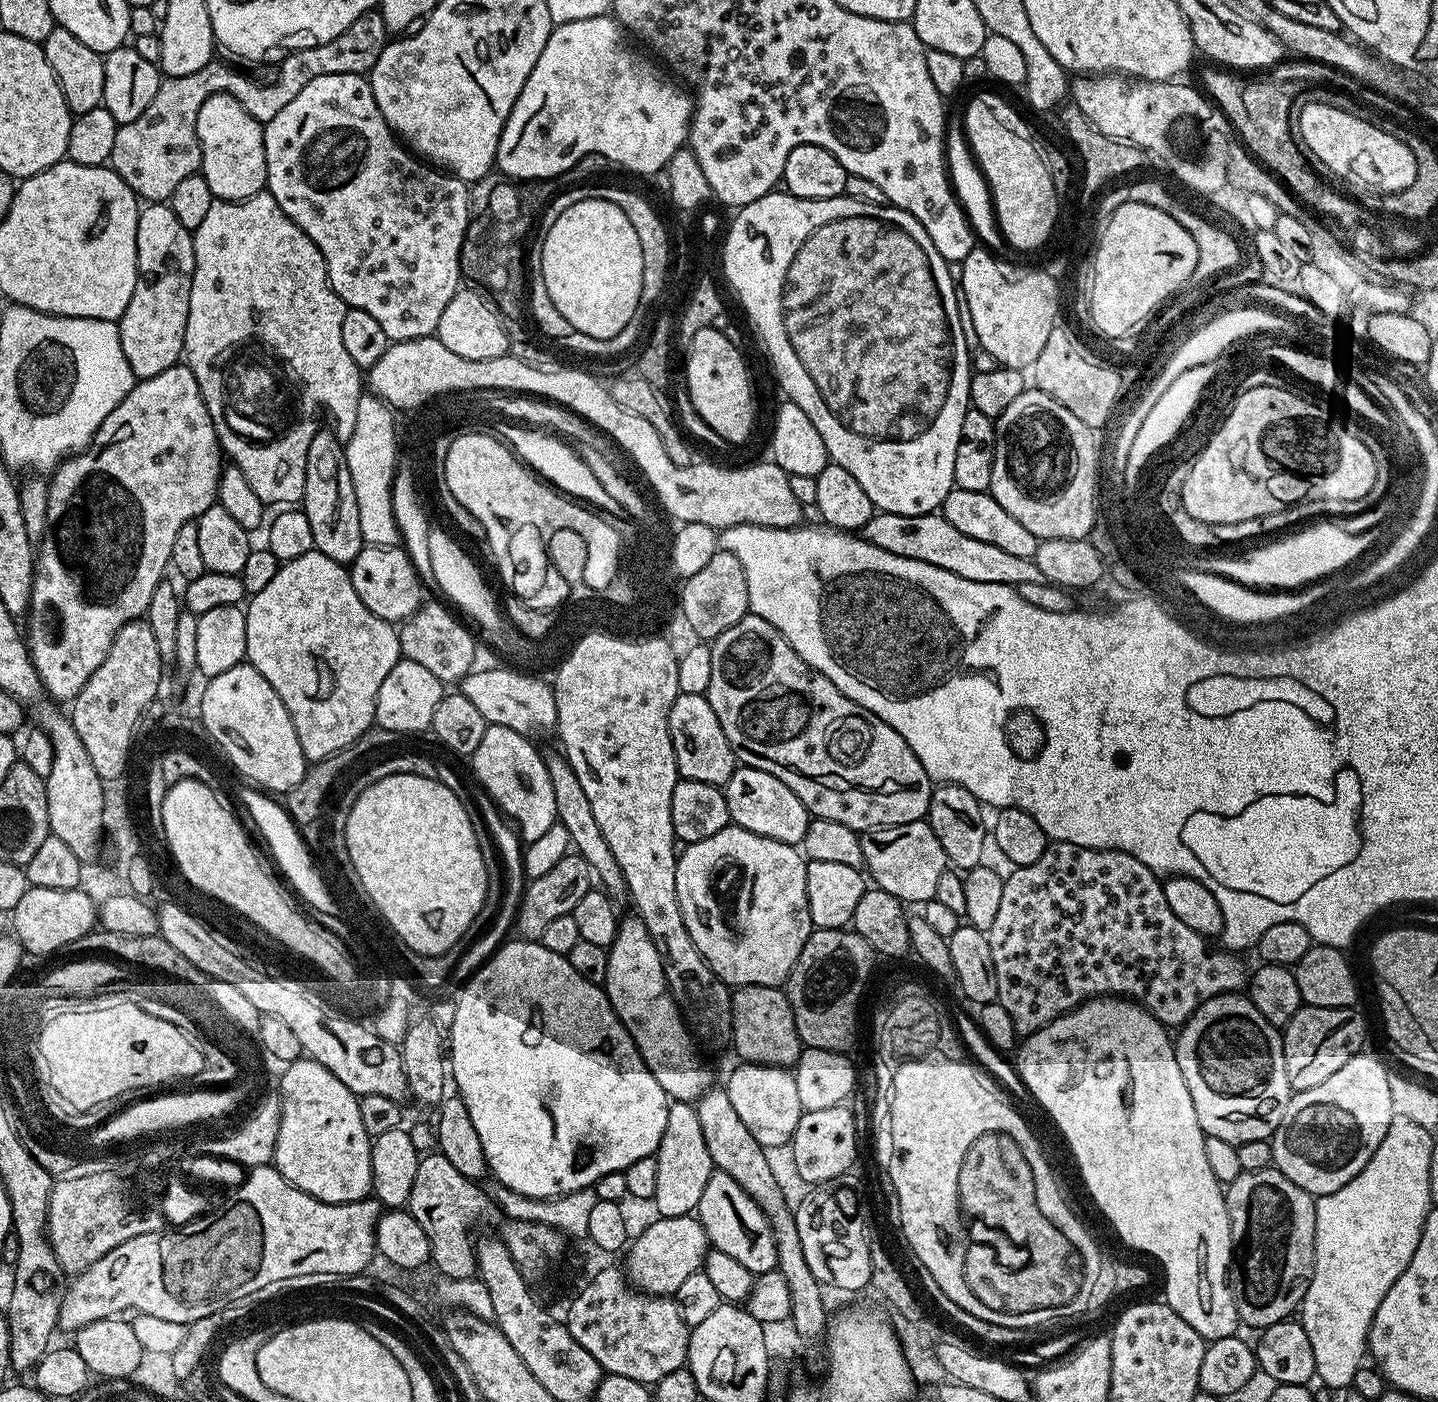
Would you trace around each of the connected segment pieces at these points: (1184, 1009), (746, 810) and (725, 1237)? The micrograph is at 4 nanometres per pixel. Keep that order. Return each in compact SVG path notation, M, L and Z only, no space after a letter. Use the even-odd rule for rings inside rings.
M1065 840L1049 843L1048 849L1042 854L1042 858L1038 858L1038 862L1030 862L1030 866L1016 867L1009 876L1004 877L1002 906L998 906L994 926L990 926L986 935L990 942L990 954L994 957L994 974L998 978L996 1000L1004 1007L1006 1014L1010 1014L1010 1022L1014 1022L1017 1033L1024 1038L1054 1022L1059 1016L1071 1012L1085 1000L1102 996L1115 996L1138 1002L1158 1023L1176 1030L1192 1017L1194 1010L1198 1010L1200 1004L1215 996L1239 993L1243 989L1240 987L1243 984L1245 987L1250 980L1249 969L1244 969L1244 964L1236 957L1239 955L1235 951L1223 952L1220 948L1208 948L1209 941L1205 937L1199 936L1197 932L1190 930L1190 926L1186 926L1186 922L1180 921L1178 914L1170 910L1170 902L1166 902L1161 877L1149 870L1142 862L1138 862L1138 858L1134 858L1129 852L1074 846Z
M738 766L728 783L723 785L722 791L726 798L729 821L735 827L793 846L803 845L810 813L798 794L786 786L786 782L778 782L778 778L774 778L774 774L766 774L766 770Z
M713 1171L710 1182L706 1182L706 1190L702 1190L695 1215L706 1230L709 1245L722 1250L722 1254L729 1258L735 1258L741 1266L746 1266L746 1270L759 1274L777 1267L774 1234L766 1214L756 1205L754 1198L730 1178L730 1174Z

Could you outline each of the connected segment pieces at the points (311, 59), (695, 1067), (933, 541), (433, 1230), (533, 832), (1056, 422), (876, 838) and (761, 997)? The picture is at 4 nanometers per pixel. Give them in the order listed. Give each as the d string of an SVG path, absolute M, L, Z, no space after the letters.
M373 10L360 16L338 38L313 48L299 48L291 52L278 65L280 77L273 88L264 84L255 84L247 80L240 72L227 68L224 64L213 62L194 74L185 76L169 76L161 79L158 94L154 94L154 102L134 118L134 122L119 125L114 134L114 150L110 161L111 168L118 173L144 202L171 201L178 182L187 176L195 176L201 171L200 143L196 133L198 110L202 110L202 102L210 98L213 92L231 92L245 94L249 109L257 110L261 121L273 120L286 98L294 97L302 86L314 82L314 78L322 78L322 74L358 74L364 76L371 73L374 62L382 54L382 50L390 42L390 34L386 30L384 15Z
M629 914L620 920L620 929L608 949L606 982L602 986L618 1018L640 1051L644 1064L658 1078L658 1086L672 1102L695 1102L713 1087L712 1072L704 1068L696 1053L697 1041L688 1030L668 990L664 963L640 917Z
M877 511L865 522L862 538L882 550L890 550L890 554L914 558L918 562L930 562L930 566L950 570L950 574L970 578L970 582L994 582L1013 586L1026 582L1045 582L1035 559L1014 558L1014 554L1006 554L1006 550L990 546L990 542L978 542L978 538L970 538L970 534L962 534L962 530L950 526L943 514L927 512L921 516L911 516Z
M432 1150L427 1154L421 1155L418 1174L414 1177L414 1186L410 1190L410 1198L406 1205L406 1211L415 1218L418 1226L426 1230L430 1250L432 1251L430 1260L438 1271L448 1280L470 1280L477 1275L476 1270L476 1250L473 1237L468 1237L468 1231L483 1218L490 1208L490 1196L487 1191L484 1192L480 1186L473 1180L467 1180L454 1166L450 1166L450 1161L444 1157L438 1150Z
M488 725L482 734L482 742L478 742L478 750L470 757L472 768L480 779L480 784L492 795L492 800L520 827L521 841L527 842L540 837L550 826L557 823L556 807L554 806L554 786L550 786L550 774L544 765L544 756L535 748L533 741L520 732L510 730L506 726Z
M1025 390L1022 394L1018 394L1018 398L1014 398L1014 402L1010 402L1010 406L1006 406L1004 413L995 417L994 423L996 425L996 445L994 446L994 470L992 471L990 491L992 497L998 502L998 506L1002 506L1002 510L1006 510L1006 514L1018 518L1018 522L1022 522L1022 526L1026 526L1026 530L1030 530L1030 534L1034 534L1037 541L1049 540L1050 538L1082 540L1091 537L1096 516L1096 485L1098 483L1098 477L1096 477L1096 440L1092 437L1095 436L1093 429L1087 428L1078 418L1074 418L1074 414L1070 414L1070 410L1066 410L1066 406L1062 406L1054 398L1050 398L1050 394L1035 390Z
M915 820L898 826L871 828L869 832L860 833L860 841L864 868L875 887L894 894L909 905L912 903L920 906L929 900L935 900L938 878L942 878L949 863L942 850L942 842L934 838L934 830L928 823Z
M746 986L732 992L732 1044L741 1061L749 1064L792 1066L802 1045L787 995L779 987Z

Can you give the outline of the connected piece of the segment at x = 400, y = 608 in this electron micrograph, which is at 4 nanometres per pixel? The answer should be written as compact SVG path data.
M367 545L360 551L358 558L353 560L350 565L354 590L358 590L358 598L366 602L366 610L378 614L378 618L389 622L403 622L408 617L413 616L420 608L422 597L422 583L419 574L416 572L412 559L403 547L383 548L382 546Z

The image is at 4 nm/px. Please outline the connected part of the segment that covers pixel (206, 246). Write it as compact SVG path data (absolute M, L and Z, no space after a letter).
M267 190L245 200L213 199L202 226L192 232L192 241L196 265L190 286L190 314L186 318L183 359L194 378L198 378L198 386L204 395L206 410L214 422L223 455L227 459L229 456L234 467L246 474L246 482L250 482L254 494L258 494L265 506L299 505L304 498L304 467L312 441L308 437L308 428L296 428L290 440L276 444L276 448L248 448L244 440L236 440L236 436L224 428L224 416L220 416L220 392L216 392L216 372L212 372L212 360L216 360L216 356L220 356L228 344L236 344L236 340L248 340L248 336L268 340L268 344L272 344L272 348L276 348L276 352L280 352L280 356L284 356L284 360L288 360L288 364L300 372L300 380L308 384L308 397L323 406L327 419L332 419L331 427L335 435L346 442L350 434L354 434L354 422L358 418L362 370L354 358L350 358L342 343L342 318L346 311L344 300L328 282L328 267L318 246L284 213L282 206L278 206L272 193Z

